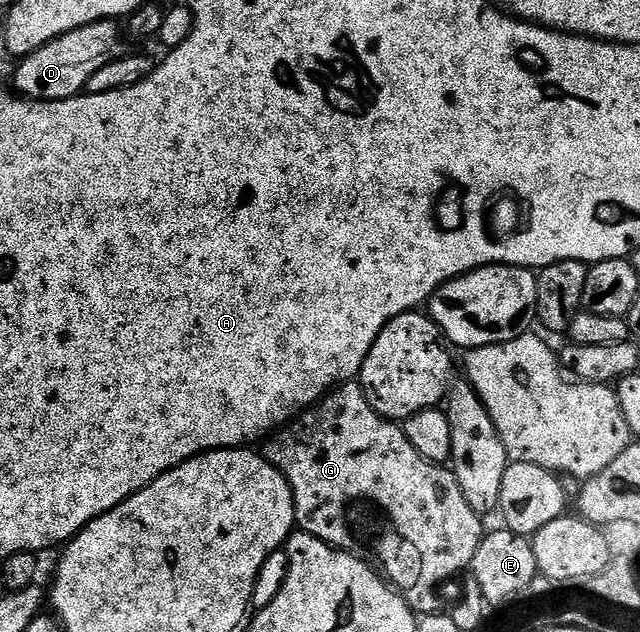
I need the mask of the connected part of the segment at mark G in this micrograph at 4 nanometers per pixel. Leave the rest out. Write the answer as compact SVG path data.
M358 382L340 384L338 388L328 392L314 406L300 412L282 430L276 431L271 439L266 441L268 444L261 448L261 452L266 460L274 468L279 469L283 477L289 482L293 502L295 503L295 523L298 531L308 532L318 540L330 544L331 547L340 548L343 552L353 554L358 560L370 564L399 595L407 600L407 605L416 613L426 614L436 611L440 604L438 598L431 591L442 580L457 575L462 568L464 570L470 569L473 558L479 549L479 543L485 535L485 527L483 528L484 517L475 512L473 506L469 506L469 502L465 502L465 494L461 494L461 486L457 482L454 471L450 467L434 464L425 458L421 458L421 454L417 454L417 450L413 450L409 438L405 438L402 427L398 423L387 420L381 414L377 414L372 410L363 393L363 385Z

